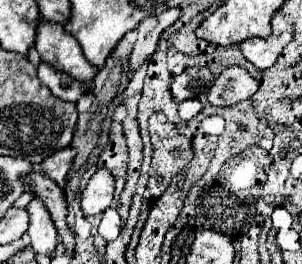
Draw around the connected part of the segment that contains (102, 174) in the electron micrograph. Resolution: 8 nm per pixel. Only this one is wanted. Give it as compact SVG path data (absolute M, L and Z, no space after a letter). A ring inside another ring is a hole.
M97 169L97 173L89 179L83 195L81 195L81 211L85 217L103 213L113 199L113 175L107 169Z

